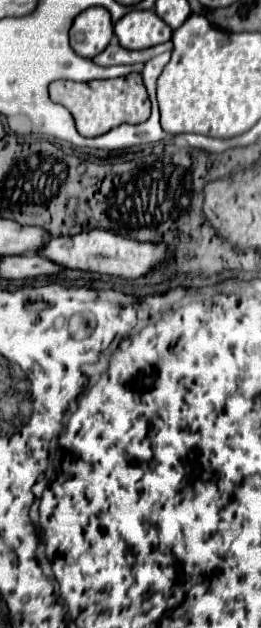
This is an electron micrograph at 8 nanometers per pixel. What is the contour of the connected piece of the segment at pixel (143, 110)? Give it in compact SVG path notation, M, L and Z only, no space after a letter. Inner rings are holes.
M130 73L126 77L106 79L106 81L88 81L88 83L54 81L50 85L50 99L64 105L72 113L76 129L84 137L98 137L122 123L142 123L150 117L150 101L140 73Z

